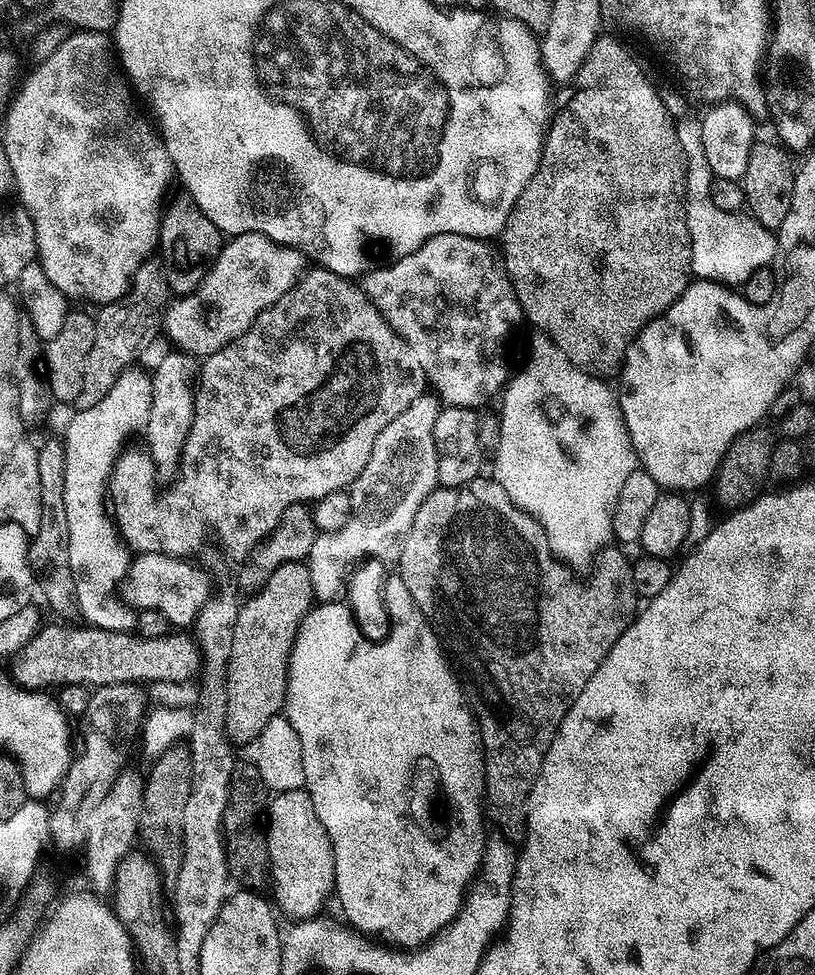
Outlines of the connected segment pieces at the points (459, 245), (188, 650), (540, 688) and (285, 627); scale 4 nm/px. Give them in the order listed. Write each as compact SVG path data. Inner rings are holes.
M438 234L434 238L427 240L422 246L418 246L418 250L414 250L414 254L406 254L406 258L393 260L385 263L383 266L377 266L372 271L364 273L362 277L362 287L364 293L370 298L370 302L374 302L374 306L378 306L378 310L384 315L386 322L390 322L390 326L395 332L408 343L410 350L414 350L414 354L418 354L418 362L422 362L425 381L431 387L432 384L436 387L433 389L445 405L454 408L474 408L480 410L483 409L483 404L491 396L496 398L501 395L504 385L510 379L510 371L508 372L508 343L511 342L512 335L516 332L516 327L522 324L524 320L524 312L520 308L518 298L514 294L514 286L510 282L507 270L504 268L501 253L493 245L492 249L490 245L491 243L488 240L479 240L473 236Z
M45 623L39 631L36 631L34 638L18 650L16 656L11 657L12 672L10 679L19 688L29 690L50 690L57 686L78 684L95 690L107 684L135 684L145 682L144 680L157 680L160 684L184 684L201 675L202 655L200 645L196 643L191 635L183 636L183 631L176 630L171 634L144 640L127 632L110 632L101 628L91 626L79 626L71 628L68 624L47 624Z
M477 478L466 482L457 488L437 486L426 498L422 506L418 506L418 514L414 514L414 522L410 526L407 536L402 541L400 559L398 561L398 574L406 582L406 590L410 590L410 598L422 610L422 614L428 619L436 639L440 641L440 647L444 649L453 669L458 673L460 688L464 691L464 699L467 700L472 715L476 718L476 726L480 729L480 741L484 747L484 800L486 801L486 816L489 821L496 823L496 828L501 837L509 844L516 846L523 841L528 834L526 820L526 805L528 795L534 786L534 782L540 773L540 767L544 761L546 750L550 750L550 742L554 742L558 726L562 726L562 718L574 706L574 698L582 694L582 686L590 682L594 670L602 666L606 654L622 638L622 634L636 619L638 611L638 597L634 590L634 574L632 573L632 560L624 557L619 552L619 547L605 546L596 553L594 563L591 565L592 577L589 580L579 580L573 569L565 561L552 553L552 547L548 541L548 535L544 527L538 523L534 516L523 512L513 500L506 494L502 485L495 479Z
M290 561L279 566L269 580L247 598L248 601L240 604L240 613L234 622L234 646L230 646L226 674L226 730L236 746L251 744L258 734L262 734L266 722L284 711L292 647L300 624L314 607L307 563Z

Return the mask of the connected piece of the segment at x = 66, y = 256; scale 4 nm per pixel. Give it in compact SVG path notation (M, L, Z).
M73 31L66 38L66 42L62 42L62 46L58 46L58 50L50 54L50 58L39 61L35 67L36 69L25 78L24 85L21 88L19 85L18 91L11 97L6 108L8 117L4 120L2 146L6 150L6 158L10 158L10 170L14 170L15 195L20 195L19 203L31 214L36 227L38 263L46 270L50 282L54 282L54 286L58 286L58 290L62 290L64 296L85 296L86 299L93 300L96 306L123 301L126 290L134 278L134 270L138 270L138 266L142 266L142 262L157 251L160 243L162 205L169 195L168 183L174 180L172 159L153 121L136 109L137 101L134 99L133 89L122 75L114 59L113 45L105 33Z

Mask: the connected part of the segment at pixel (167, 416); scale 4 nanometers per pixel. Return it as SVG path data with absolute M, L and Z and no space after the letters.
M179 350L169 351L169 356L164 356L156 364L156 369L151 369L152 397L150 398L150 414L148 421L144 423L142 435L148 439L146 450L151 453L153 463L160 469L175 469L180 460L180 454L186 444L186 434L190 434L190 426L194 418L194 398L196 397L196 385L198 383L198 360L186 352Z

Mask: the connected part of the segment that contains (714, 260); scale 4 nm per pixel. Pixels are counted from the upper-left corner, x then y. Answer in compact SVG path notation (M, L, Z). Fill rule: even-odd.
M699 146L685 147L684 159L688 165L684 209L686 226L690 230L692 275L725 286L743 286L754 270L769 267L773 263L771 260L777 259L777 237L773 229L762 227L757 220L747 215L718 210L718 206L714 206L713 174L708 168L706 154Z

